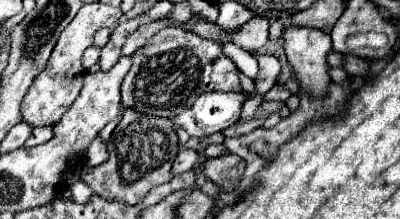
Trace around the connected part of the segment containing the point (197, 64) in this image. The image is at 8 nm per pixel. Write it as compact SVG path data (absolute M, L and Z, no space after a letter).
M173 27L155 33L149 43L133 55L133 67L121 85L121 107L157 117L177 117L189 109L199 95L209 91L241 93L243 87L237 65L221 51L219 43Z

